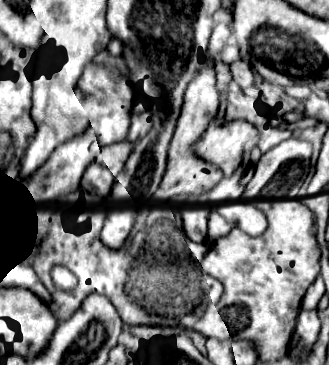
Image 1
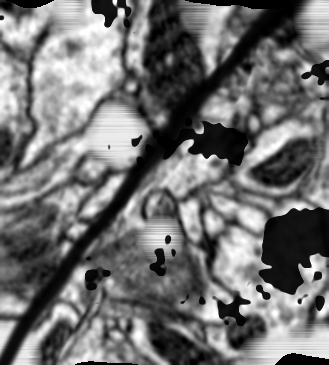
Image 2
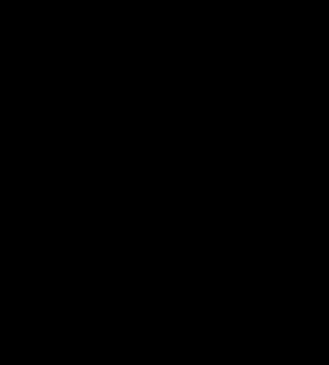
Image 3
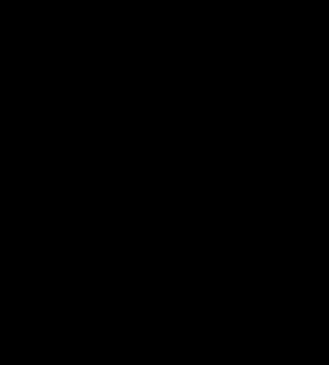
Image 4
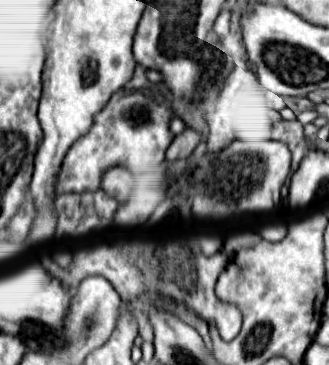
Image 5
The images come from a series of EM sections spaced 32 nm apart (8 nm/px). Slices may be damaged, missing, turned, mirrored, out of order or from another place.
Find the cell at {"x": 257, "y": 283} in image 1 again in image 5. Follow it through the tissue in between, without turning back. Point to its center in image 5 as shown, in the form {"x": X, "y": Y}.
{"x": 281, "y": 290}

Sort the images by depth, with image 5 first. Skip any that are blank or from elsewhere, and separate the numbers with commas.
5, 1, 2

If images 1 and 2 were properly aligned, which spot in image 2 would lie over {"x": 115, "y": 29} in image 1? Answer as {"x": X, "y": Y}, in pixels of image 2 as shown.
{"x": 132, "y": 67}

